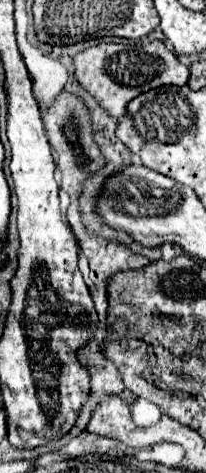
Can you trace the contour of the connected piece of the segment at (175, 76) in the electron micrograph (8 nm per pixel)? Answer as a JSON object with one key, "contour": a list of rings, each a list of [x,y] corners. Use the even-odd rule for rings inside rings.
{"contour":[[[116,39],[74,55],[74,77],[110,117],[120,119],[128,101],[162,85],[186,85],[190,71],[176,59],[174,53],[166,51],[160,41]]]}

